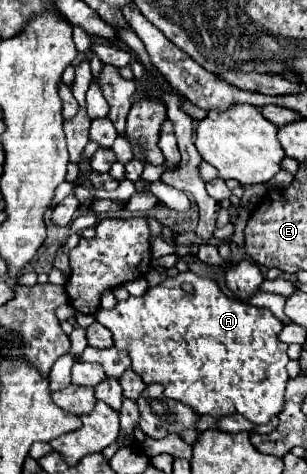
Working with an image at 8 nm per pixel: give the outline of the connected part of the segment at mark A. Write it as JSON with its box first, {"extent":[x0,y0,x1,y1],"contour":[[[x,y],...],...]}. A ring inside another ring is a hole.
{"extent":[96,272,288,424],"contour":[[[180,272],[176,276],[168,276],[164,282],[156,284],[156,286],[150,286],[142,296],[130,296],[126,302],[118,302],[112,310],[98,310],[96,314],[96,320],[106,326],[112,336],[114,336],[114,346],[120,350],[120,344],[122,344],[122,338],[126,340],[126,350],[132,358],[132,370],[142,378],[144,384],[152,384],[152,382],[158,382],[162,384],[166,390],[164,394],[172,400],[178,400],[186,406],[190,406],[196,414],[210,414],[214,418],[222,418],[222,416],[230,416],[230,414],[242,414],[244,418],[248,418],[250,422],[254,424],[268,424],[272,416],[276,416],[280,410],[282,410],[282,404],[284,404],[284,390],[286,390],[286,382],[288,382],[288,372],[286,372],[286,364],[288,364],[288,354],[286,354],[286,344],[280,342],[278,334],[282,332],[282,322],[268,310],[268,308],[256,308],[256,306],[250,306],[250,304],[244,304],[240,300],[234,300],[234,298],[228,298],[214,280],[210,278],[202,278],[202,276],[196,276],[194,272]]]}

